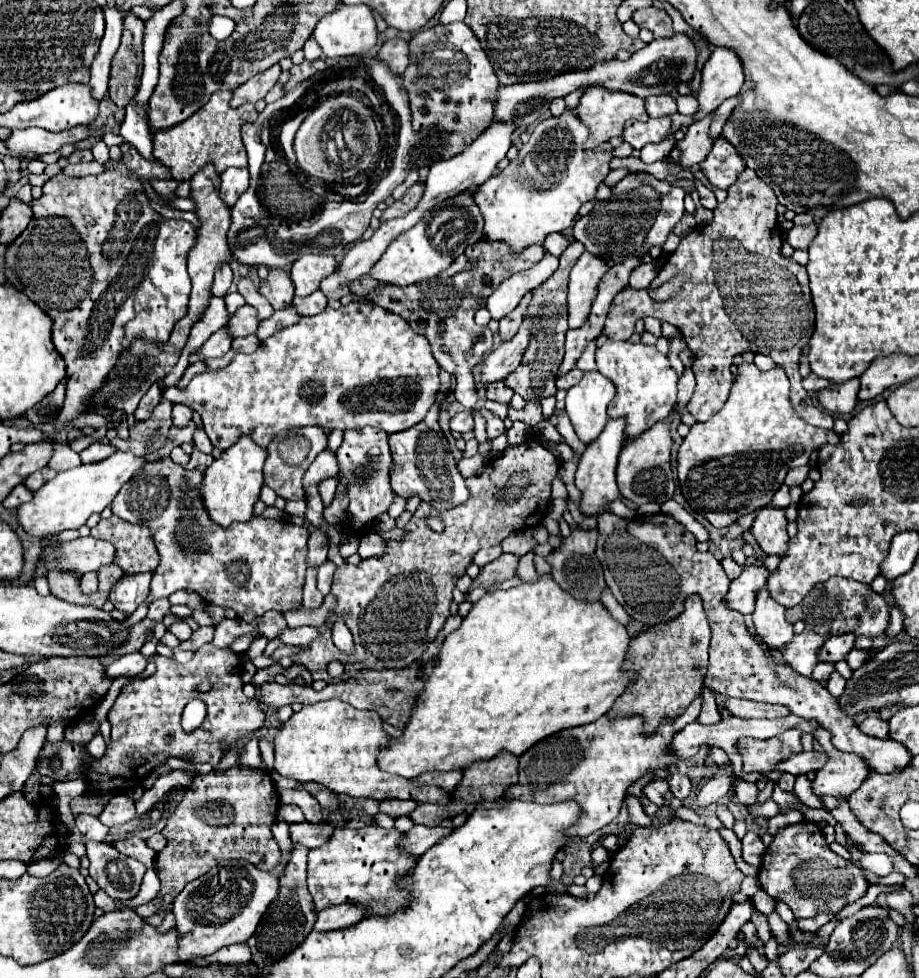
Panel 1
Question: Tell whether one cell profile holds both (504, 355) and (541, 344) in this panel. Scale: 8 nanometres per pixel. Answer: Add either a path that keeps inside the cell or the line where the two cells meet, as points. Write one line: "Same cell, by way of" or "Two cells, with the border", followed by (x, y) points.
Two cells, with the border (503, 380), (503, 378), (509, 377), (510, 373), (516, 371), (520, 366), (522, 357), (530, 344), (535, 316), (526, 315)

